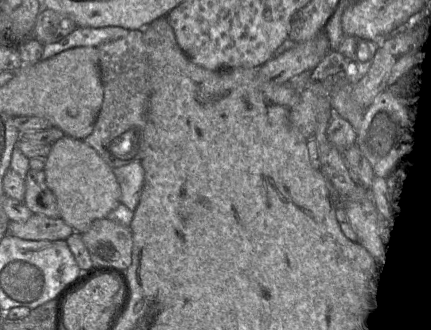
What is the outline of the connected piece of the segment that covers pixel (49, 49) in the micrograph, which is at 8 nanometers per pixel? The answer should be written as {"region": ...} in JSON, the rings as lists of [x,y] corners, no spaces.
{"region":[[[77,26],[65,38],[55,42],[49,43],[44,46],[43,53],[40,60],[49,59],[66,50],[77,47],[95,47],[106,42],[115,41],[125,37],[129,30],[108,26],[101,28],[79,27]]]}

